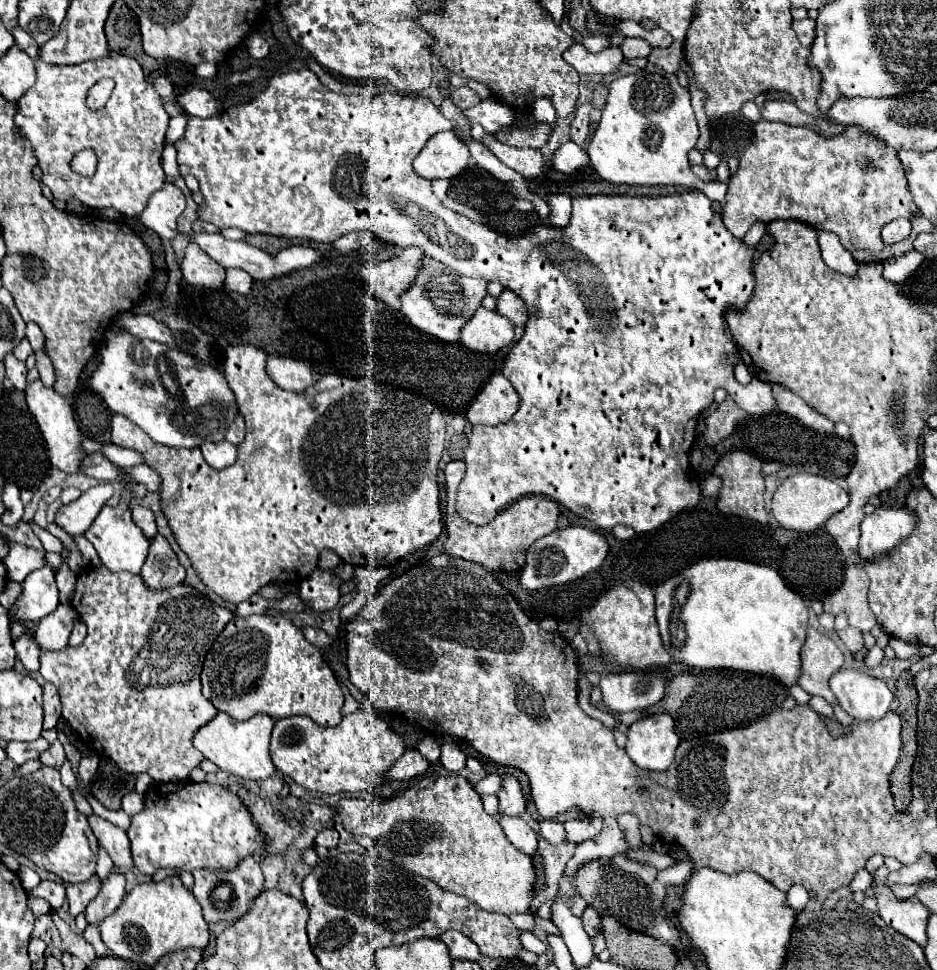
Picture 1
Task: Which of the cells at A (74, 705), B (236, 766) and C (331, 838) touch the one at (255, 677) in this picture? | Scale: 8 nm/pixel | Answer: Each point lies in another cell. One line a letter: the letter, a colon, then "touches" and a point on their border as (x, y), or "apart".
A: touches (202, 664)
B: touches (248, 718)
C: apart

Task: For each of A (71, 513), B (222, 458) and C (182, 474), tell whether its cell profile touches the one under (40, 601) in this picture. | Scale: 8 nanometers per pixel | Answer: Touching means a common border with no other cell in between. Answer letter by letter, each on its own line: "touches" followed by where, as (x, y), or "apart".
A: apart
B: apart
C: apart

